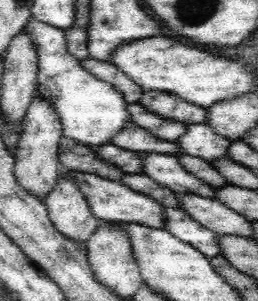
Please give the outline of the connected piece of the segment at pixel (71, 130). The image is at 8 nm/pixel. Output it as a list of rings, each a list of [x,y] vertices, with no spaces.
[[[34,18],[27,21],[23,30],[30,35],[38,54],[38,87],[35,95],[50,101],[50,106],[57,111],[65,137],[98,148],[109,144],[119,131],[134,122],[123,93],[112,84],[97,79],[83,67],[81,60],[67,50],[64,30]]]

